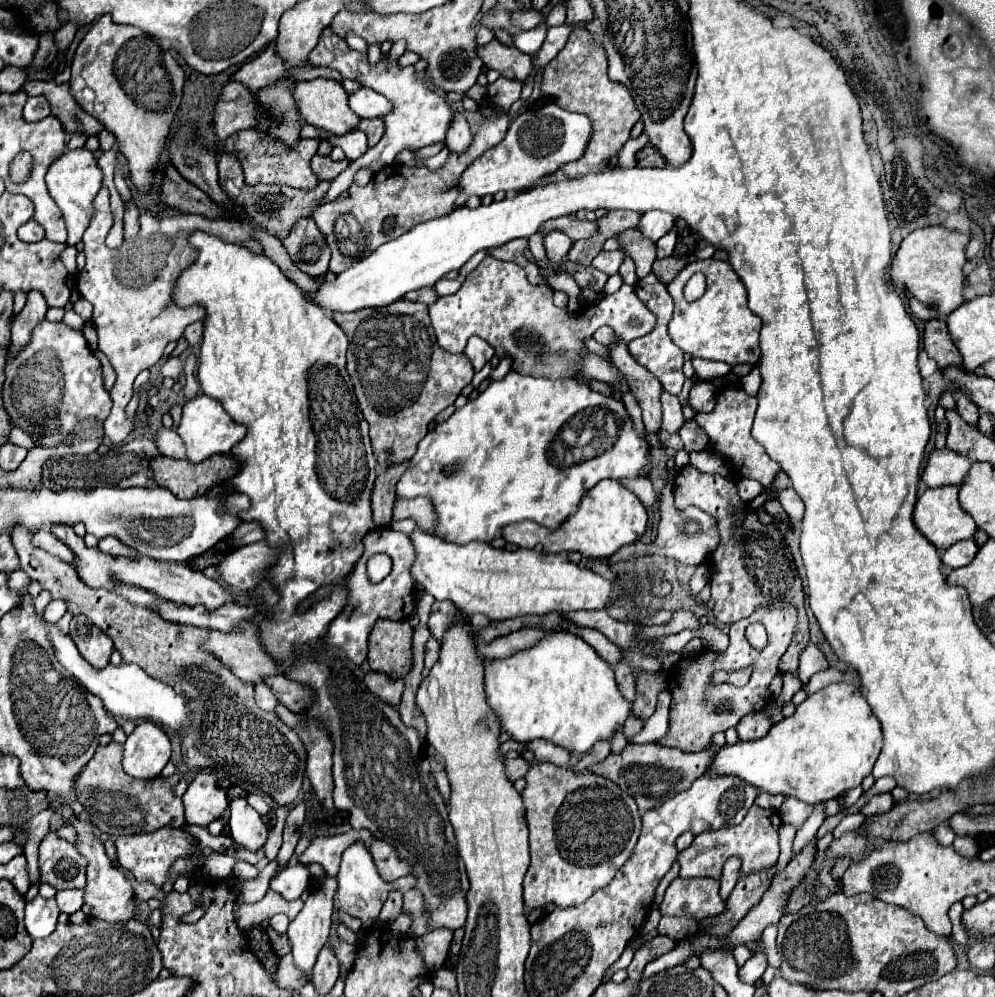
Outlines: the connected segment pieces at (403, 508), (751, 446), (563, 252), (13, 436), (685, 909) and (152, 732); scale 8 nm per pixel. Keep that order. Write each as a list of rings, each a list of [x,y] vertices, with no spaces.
[[[415,498],[411,502],[395,502],[393,520],[403,518],[413,518],[423,532],[433,532],[435,512],[431,510],[431,502],[427,502],[427,498]]]
[[[735,386],[735,388],[727,388],[717,396],[717,404],[715,410],[711,414],[703,414],[697,412],[695,414],[695,422],[707,432],[709,436],[709,446],[713,450],[717,450],[727,464],[731,466],[731,470],[735,474],[739,474],[741,478],[753,478],[763,486],[769,486],[771,480],[775,478],[775,474],[781,470],[781,466],[777,462],[773,462],[767,452],[763,450],[763,446],[751,436],[751,424],[753,424],[753,414],[757,408],[757,398],[749,396],[743,388]]]
[[[551,230],[547,234],[543,234],[543,246],[547,250],[547,256],[551,260],[561,260],[567,256],[569,248],[571,248],[571,238],[567,238],[563,232],[559,230]]]
[[[11,428],[11,434],[9,434],[9,442],[11,444],[17,444],[17,446],[23,446],[23,448],[33,448],[35,442],[31,440],[31,436],[27,432],[23,432],[21,428]]]
[[[675,878],[659,906],[661,914],[693,916],[697,922],[723,912],[725,900],[719,896],[719,882],[713,878]]]
[[[141,722],[125,742],[123,770],[133,778],[159,776],[171,758],[167,734],[153,722]]]

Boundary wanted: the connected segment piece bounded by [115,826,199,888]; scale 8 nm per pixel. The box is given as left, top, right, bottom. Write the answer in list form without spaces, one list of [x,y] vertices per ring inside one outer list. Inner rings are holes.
[[[159,828],[151,834],[135,834],[135,836],[119,836],[115,840],[115,846],[117,846],[117,860],[121,864],[121,868],[127,868],[131,870],[137,880],[149,880],[153,882],[155,886],[163,886],[163,882],[167,880],[169,876],[169,868],[173,864],[175,858],[179,856],[193,856],[193,854],[199,854],[197,850],[197,842],[193,840],[193,836],[189,836],[187,832],[179,830],[179,828]]]

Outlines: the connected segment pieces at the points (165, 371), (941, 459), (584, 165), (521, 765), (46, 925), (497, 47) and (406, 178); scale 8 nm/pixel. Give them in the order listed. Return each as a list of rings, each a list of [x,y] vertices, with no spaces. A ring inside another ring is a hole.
[[[169,357],[161,367],[161,376],[179,379],[180,373],[183,370],[183,364],[178,357]]]
[[[949,448],[933,450],[927,460],[927,470],[923,470],[923,482],[929,488],[955,484],[961,486],[969,468],[973,466],[969,456],[961,456]]]
[[[573,28],[567,44],[563,50],[545,66],[541,92],[551,96],[555,104],[569,112],[587,114],[593,122],[593,136],[587,146],[587,154],[577,162],[563,166],[565,176],[579,176],[589,172],[599,172],[617,164],[617,154],[621,146],[629,140],[633,124],[641,118],[641,112],[635,106],[631,90],[621,84],[613,82],[607,74],[607,52],[601,42],[593,38],[593,34],[585,28]]]
[[[521,756],[519,758],[513,758],[513,760],[505,760],[505,774],[511,782],[515,782],[517,778],[523,778],[523,774],[529,770],[529,762],[525,762]]]
[[[35,896],[25,906],[25,928],[33,940],[47,938],[57,924],[59,908],[55,900],[45,900],[41,896]]]
[[[499,40],[479,46],[479,58],[483,58],[489,68],[499,70],[501,76],[511,80],[525,82],[533,74],[533,56],[523,54],[513,46],[503,46]]]
[[[485,106],[485,110],[487,110],[487,120],[481,126],[481,130],[475,134],[473,144],[463,154],[449,154],[449,160],[441,170],[431,172],[425,166],[409,168],[403,164],[391,164],[379,170],[367,186],[363,188],[353,186],[351,190],[343,192],[337,200],[327,202],[313,212],[313,220],[331,248],[331,262],[329,262],[331,272],[339,274],[347,270],[353,262],[369,256],[383,242],[395,240],[399,238],[399,234],[409,232],[415,224],[439,218],[455,208],[453,204],[461,194],[459,190],[461,174],[475,162],[475,158],[479,158],[483,152],[487,152],[499,140],[503,140],[509,126],[505,112],[499,112],[489,106]]]

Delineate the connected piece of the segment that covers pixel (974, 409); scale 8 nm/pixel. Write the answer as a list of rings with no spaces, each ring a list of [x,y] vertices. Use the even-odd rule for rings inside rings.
[[[956,390],[957,393],[957,411],[960,416],[966,422],[971,424],[977,424],[977,418],[979,418],[978,407],[960,390]]]

